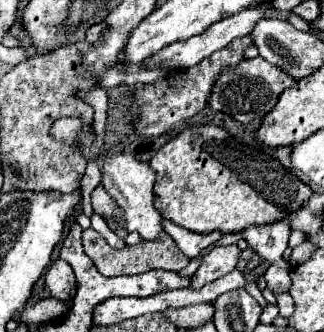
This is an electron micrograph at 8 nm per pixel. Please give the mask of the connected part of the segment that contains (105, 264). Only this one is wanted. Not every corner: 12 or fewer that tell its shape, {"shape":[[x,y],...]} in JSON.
{"shape":[[94,228],[82,232],[86,256],[102,276],[180,272],[186,258],[162,232],[156,240],[110,248]]}

